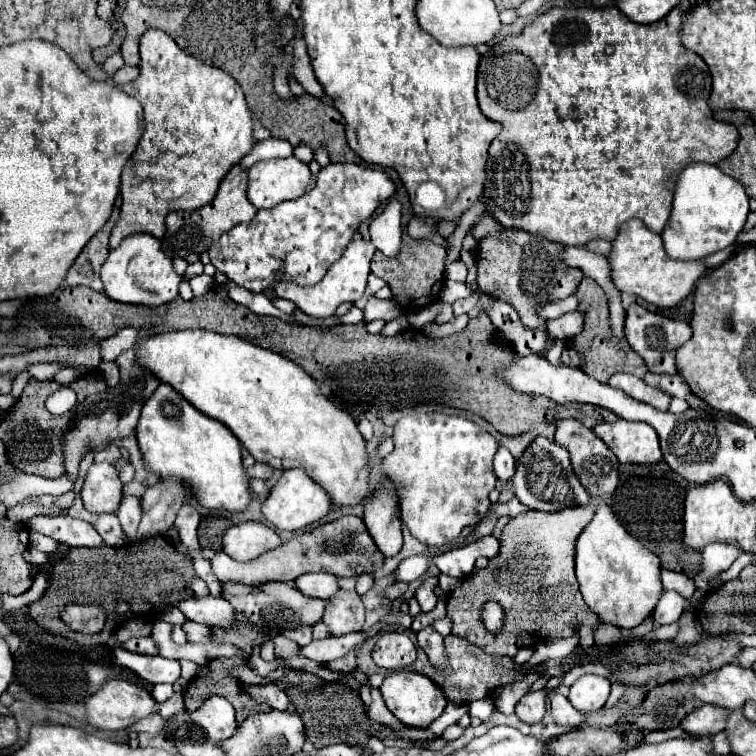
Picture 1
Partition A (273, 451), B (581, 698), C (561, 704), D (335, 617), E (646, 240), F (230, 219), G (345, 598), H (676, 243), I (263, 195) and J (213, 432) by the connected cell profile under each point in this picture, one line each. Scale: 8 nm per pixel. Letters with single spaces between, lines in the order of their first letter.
A
B
C
D G
E
F
H
I
J

